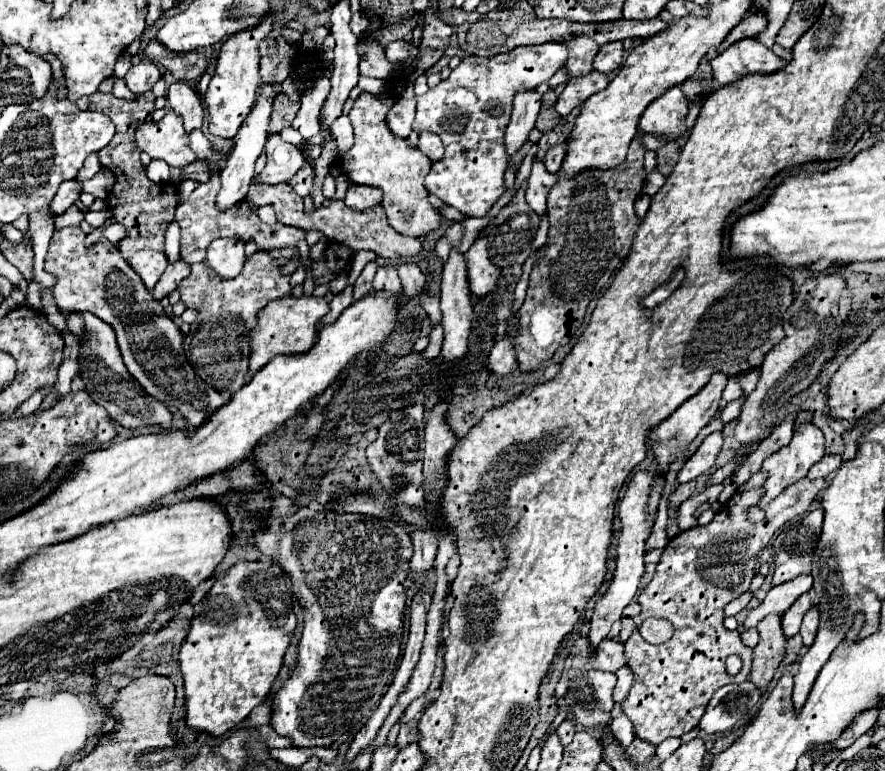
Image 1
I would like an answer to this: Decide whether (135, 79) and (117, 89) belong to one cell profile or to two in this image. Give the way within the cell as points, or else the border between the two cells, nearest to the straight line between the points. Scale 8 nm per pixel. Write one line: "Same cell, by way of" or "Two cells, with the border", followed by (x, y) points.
Two cells, with the border (124, 79), (126, 86), (135, 95), (137, 95)

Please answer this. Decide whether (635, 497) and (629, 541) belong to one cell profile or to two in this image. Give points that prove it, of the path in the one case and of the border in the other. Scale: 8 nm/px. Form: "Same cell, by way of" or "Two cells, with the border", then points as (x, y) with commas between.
Same cell, by way of (636, 511)

